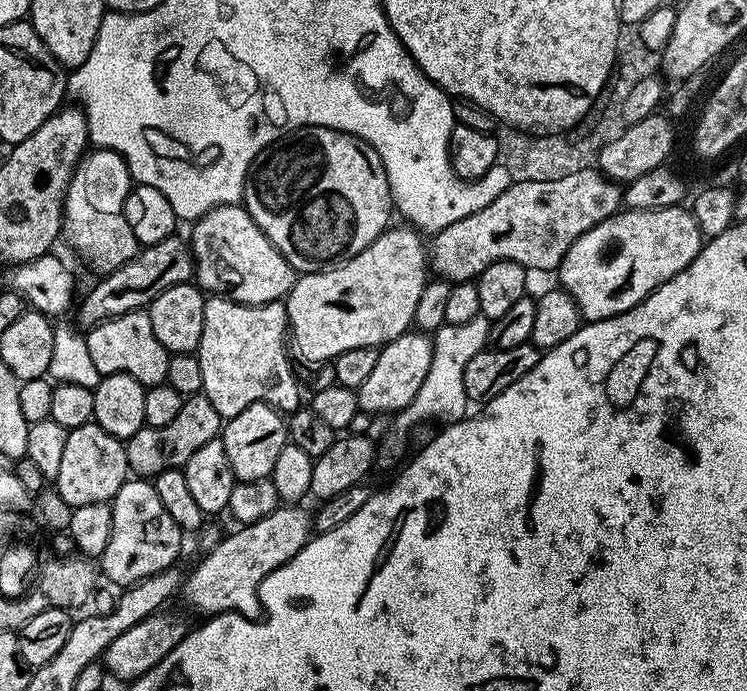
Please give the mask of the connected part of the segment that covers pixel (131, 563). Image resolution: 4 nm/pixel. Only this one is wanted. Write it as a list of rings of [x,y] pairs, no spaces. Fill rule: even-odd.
[[[129,478],[110,501],[112,506],[112,529],[110,542],[102,557],[102,572],[119,586],[136,584],[142,578],[158,574],[177,563],[176,555],[180,552],[180,528],[166,514],[162,498],[158,498],[155,483],[148,478]]]

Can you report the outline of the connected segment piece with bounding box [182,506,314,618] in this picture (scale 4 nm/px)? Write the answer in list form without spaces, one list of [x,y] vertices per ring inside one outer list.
[[[281,506],[274,514],[266,514],[266,518],[258,518],[258,522],[237,527],[228,537],[217,539],[216,543],[207,549],[208,553],[196,564],[196,569],[187,573],[182,596],[188,599],[188,604],[198,611],[204,612],[205,617],[219,616],[222,612],[237,612],[240,616],[256,618],[261,615],[260,587],[266,577],[278,566],[290,562],[294,554],[303,544],[308,543],[314,532],[314,516],[311,511],[300,508],[304,506]]]

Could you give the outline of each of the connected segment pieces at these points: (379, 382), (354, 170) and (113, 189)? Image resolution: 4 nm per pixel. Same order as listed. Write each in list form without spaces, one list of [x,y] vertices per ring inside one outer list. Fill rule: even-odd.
[[[409,330],[398,338],[380,348],[378,363],[374,371],[366,377],[366,382],[355,389],[358,406],[361,412],[378,414],[378,412],[392,412],[399,414],[410,402],[414,402],[414,394],[422,387],[426,378],[426,370],[430,370],[432,361],[432,336],[419,330]]]
[[[318,127],[297,128],[262,149],[244,179],[242,203],[262,234],[270,238],[298,274],[323,272],[354,258],[389,227],[388,215],[394,212],[386,170],[376,151],[348,132]]]
[[[96,148],[93,153],[93,156],[81,156],[72,172],[68,192],[64,195],[62,236],[96,274],[103,274],[134,259],[142,246],[134,238],[134,230],[130,230],[130,222],[126,222],[123,213],[124,199],[134,186],[126,162],[109,148]]]

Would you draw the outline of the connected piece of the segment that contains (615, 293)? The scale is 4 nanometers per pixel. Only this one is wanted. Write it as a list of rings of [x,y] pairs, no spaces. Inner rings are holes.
[[[677,206],[662,210],[621,210],[608,220],[598,222],[586,234],[582,234],[564,255],[558,269],[559,287],[565,288],[578,302],[578,310],[585,321],[605,320],[622,314],[641,304],[652,291],[674,278],[700,253],[702,237],[698,222],[687,207]]]

